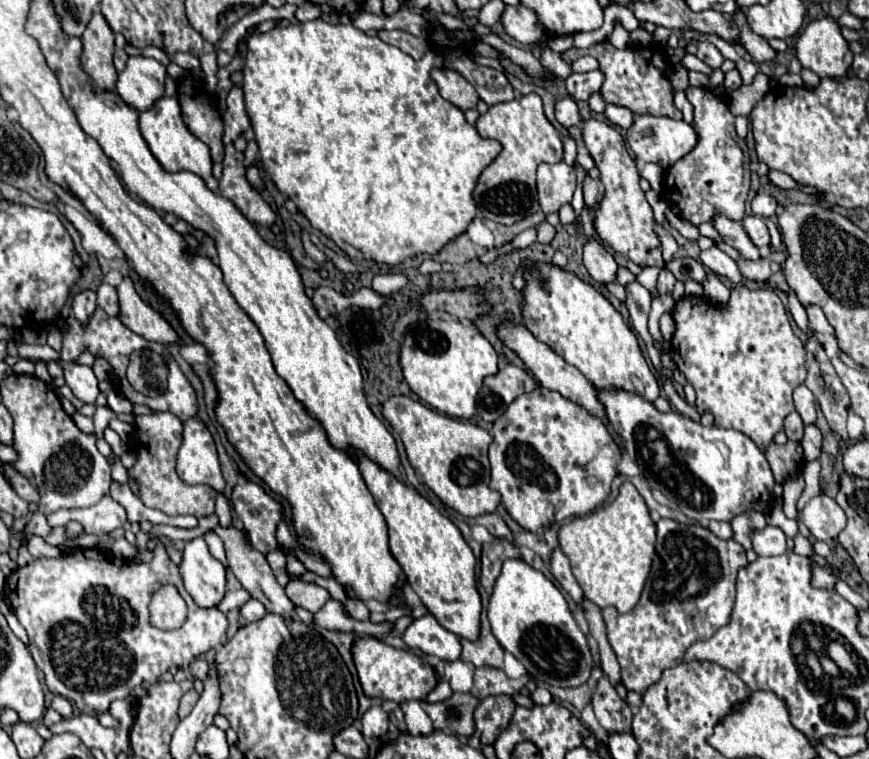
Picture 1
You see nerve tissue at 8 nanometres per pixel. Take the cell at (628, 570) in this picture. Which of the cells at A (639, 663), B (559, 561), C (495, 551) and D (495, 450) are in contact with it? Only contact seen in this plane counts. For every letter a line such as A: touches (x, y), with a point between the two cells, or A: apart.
A: touches (645, 580)
B: touches (572, 571)
C: apart
D: touches (579, 515)

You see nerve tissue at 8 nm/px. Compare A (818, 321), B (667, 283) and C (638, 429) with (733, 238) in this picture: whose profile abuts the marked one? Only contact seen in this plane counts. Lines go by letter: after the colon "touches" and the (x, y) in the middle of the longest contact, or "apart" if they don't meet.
A: apart
B: apart
C: apart

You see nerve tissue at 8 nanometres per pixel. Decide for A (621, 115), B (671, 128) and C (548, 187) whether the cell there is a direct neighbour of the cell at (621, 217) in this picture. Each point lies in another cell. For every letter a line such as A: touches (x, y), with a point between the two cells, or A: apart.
A: touches (611, 123)
B: touches (628, 149)
C: apart

